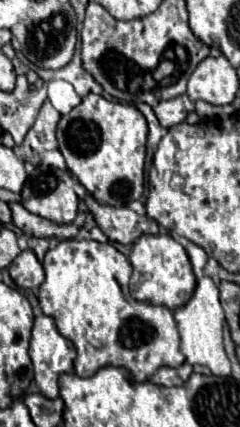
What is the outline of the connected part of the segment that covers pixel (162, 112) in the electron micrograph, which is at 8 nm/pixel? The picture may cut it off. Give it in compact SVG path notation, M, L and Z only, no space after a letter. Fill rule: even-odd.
M188 94L176 96L172 100L160 100L154 108L156 118L164 128L170 128L174 124L180 124L186 120L186 116L194 110L194 102L188 98Z

